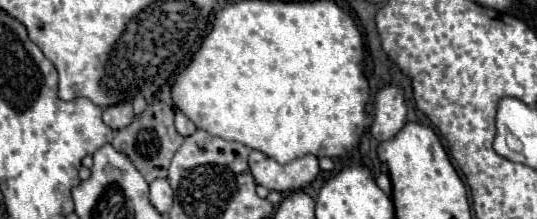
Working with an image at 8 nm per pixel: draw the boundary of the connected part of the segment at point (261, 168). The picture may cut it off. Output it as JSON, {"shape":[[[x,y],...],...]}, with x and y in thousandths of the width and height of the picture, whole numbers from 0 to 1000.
{"shape":[[[466,685],[462,749],[477,840],[488,840],[499,868],[514,868],[529,886],[570,858],[596,785],[592,721],[581,703],[551,721],[536,749],[518,749],[503,712],[480,685]]]}

